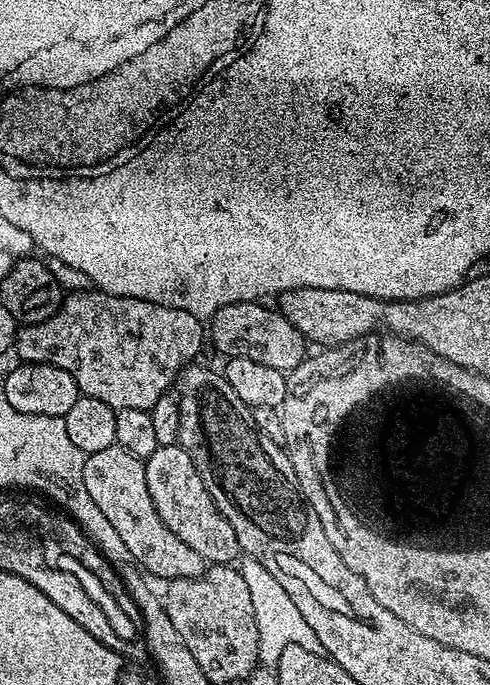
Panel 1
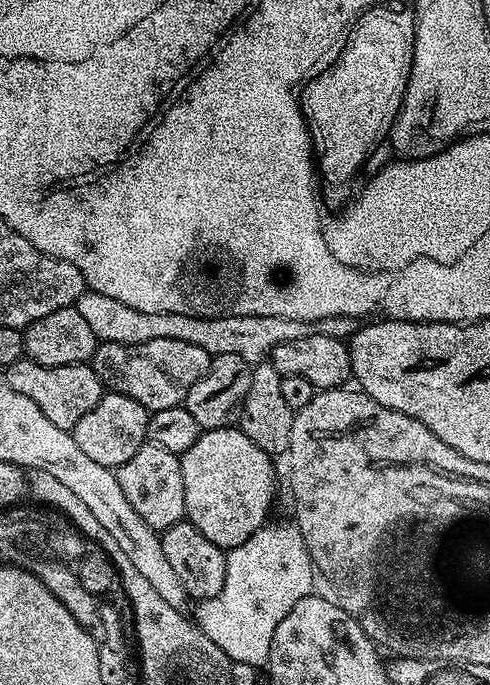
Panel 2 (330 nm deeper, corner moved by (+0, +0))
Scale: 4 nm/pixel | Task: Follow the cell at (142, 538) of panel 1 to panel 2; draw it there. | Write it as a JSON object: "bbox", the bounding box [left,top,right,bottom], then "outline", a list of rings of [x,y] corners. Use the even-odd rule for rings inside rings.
{"bbox":[115,442,185,530],"outline":[[[145,442],[138,454],[130,458],[130,462],[115,469],[115,474],[118,486],[122,486],[122,494],[126,494],[130,506],[134,506],[136,513],[142,517],[142,522],[157,530],[163,530],[185,519],[182,466],[177,453],[165,450],[163,446]]]}

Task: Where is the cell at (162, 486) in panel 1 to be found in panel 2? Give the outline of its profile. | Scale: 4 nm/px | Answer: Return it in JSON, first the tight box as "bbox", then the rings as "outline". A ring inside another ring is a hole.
{"bbox":[180,428,276,549],"outline":[[[210,428],[201,431],[198,442],[180,456],[182,466],[182,490],[184,491],[184,515],[187,523],[194,525],[214,546],[222,549],[237,548],[269,519],[272,499],[276,496],[276,468],[273,457],[262,446],[254,446],[250,438],[239,428]]]}

